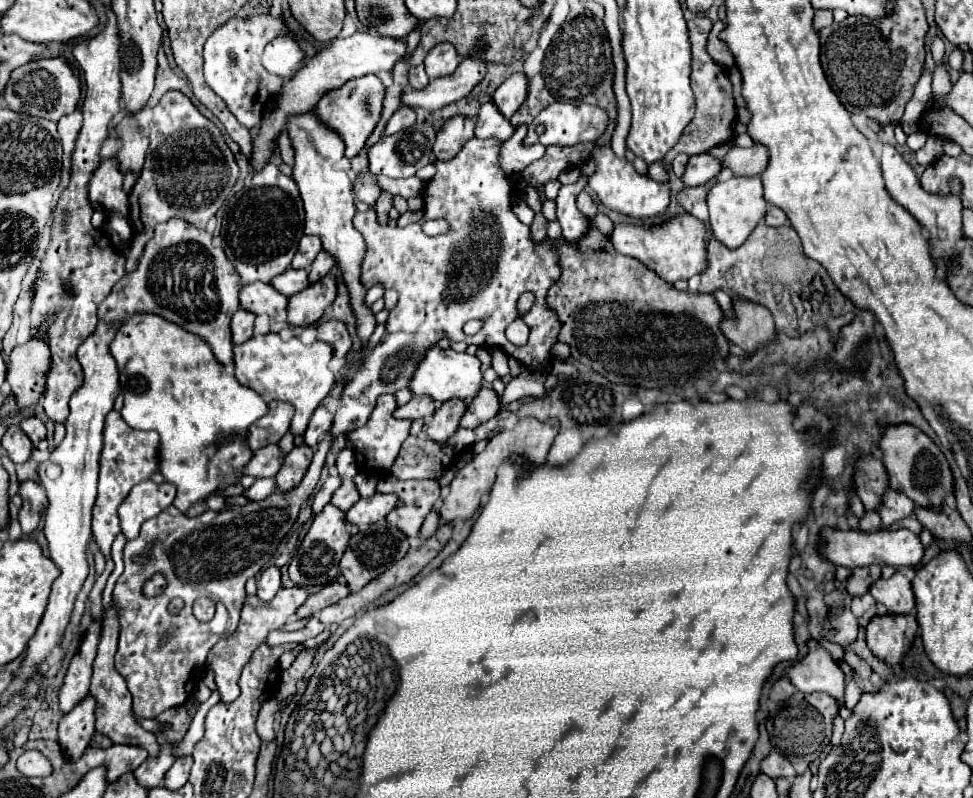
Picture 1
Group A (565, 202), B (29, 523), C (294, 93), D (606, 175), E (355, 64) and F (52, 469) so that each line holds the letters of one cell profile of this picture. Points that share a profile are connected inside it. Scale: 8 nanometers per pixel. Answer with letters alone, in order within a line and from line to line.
A
B
C E
D
F

